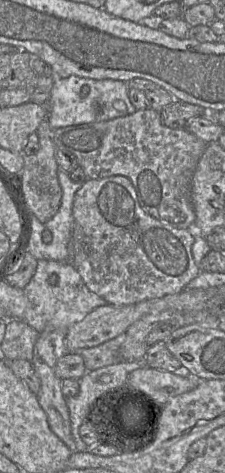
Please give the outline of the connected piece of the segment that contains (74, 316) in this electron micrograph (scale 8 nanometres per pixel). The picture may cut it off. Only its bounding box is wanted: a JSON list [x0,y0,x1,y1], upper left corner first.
[23,260,109,336]

